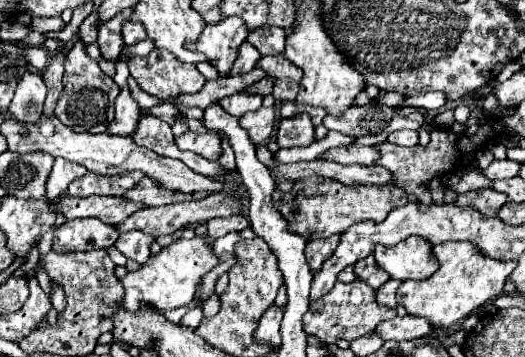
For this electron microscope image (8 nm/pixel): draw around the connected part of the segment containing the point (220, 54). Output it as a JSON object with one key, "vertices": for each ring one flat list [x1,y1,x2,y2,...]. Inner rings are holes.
{"vertices":[[230,16,220,20,218,24,206,26,200,40,196,44,188,44,188,48,206,54,208,60,218,68,220,76,226,76,246,36,248,36,246,22,238,16]]}

